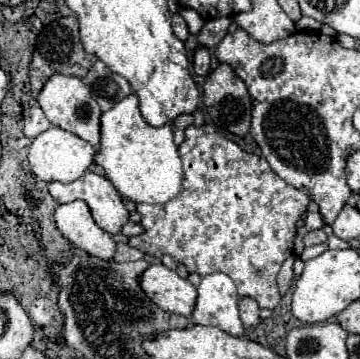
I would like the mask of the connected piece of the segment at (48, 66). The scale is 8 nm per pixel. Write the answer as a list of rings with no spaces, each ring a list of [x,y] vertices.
[[[74,16],[68,18],[60,18],[48,26],[44,26],[44,30],[40,32],[38,40],[36,40],[36,50],[34,50],[34,58],[30,64],[30,86],[32,86],[32,96],[36,98],[38,92],[42,90],[42,86],[46,84],[46,80],[52,74],[70,74],[70,76],[86,76],[86,72],[90,70],[92,62],[96,60],[94,54],[88,54],[82,48],[80,36],[78,36],[78,20]]]

